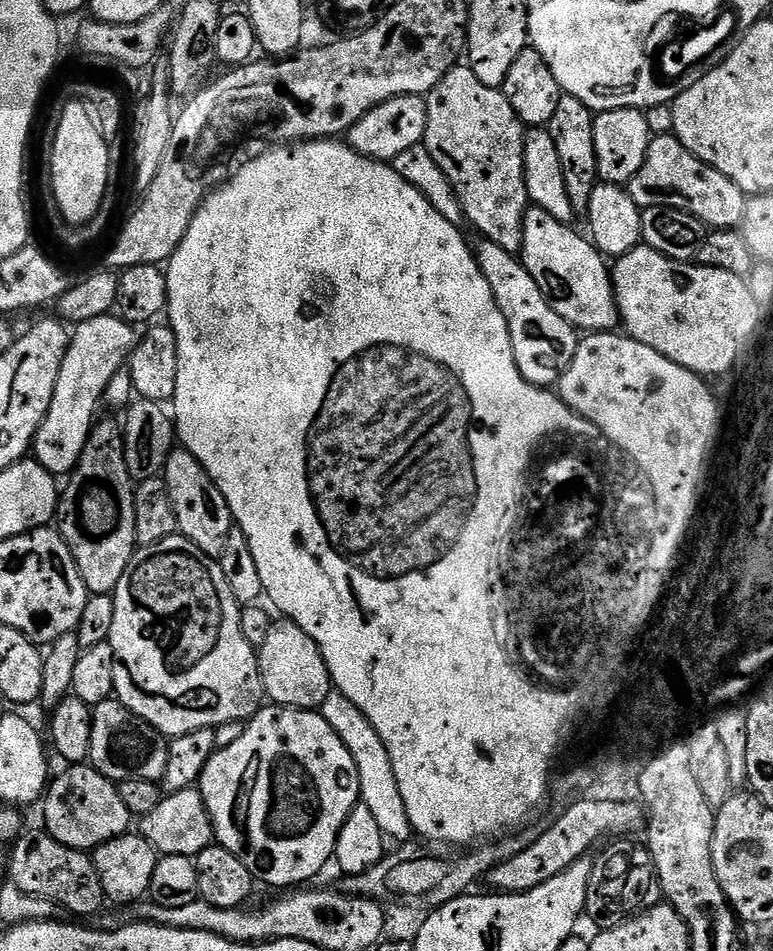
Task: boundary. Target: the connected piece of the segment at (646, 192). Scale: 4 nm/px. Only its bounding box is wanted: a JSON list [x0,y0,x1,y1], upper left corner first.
[626,134,749,230]

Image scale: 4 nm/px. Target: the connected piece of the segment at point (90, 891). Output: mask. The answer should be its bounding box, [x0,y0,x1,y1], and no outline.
[8,830,106,917]

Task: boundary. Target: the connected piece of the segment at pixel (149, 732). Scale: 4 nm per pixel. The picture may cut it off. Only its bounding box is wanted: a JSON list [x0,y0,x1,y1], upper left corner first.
[90,698,168,782]

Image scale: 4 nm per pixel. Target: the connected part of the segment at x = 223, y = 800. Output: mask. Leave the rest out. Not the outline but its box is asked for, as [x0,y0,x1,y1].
[198,706,361,890]

